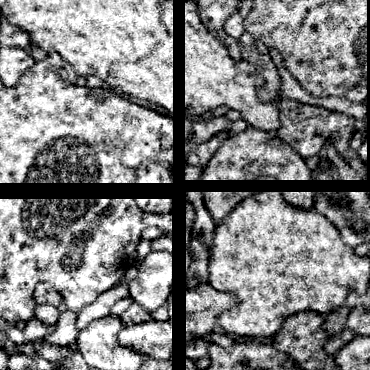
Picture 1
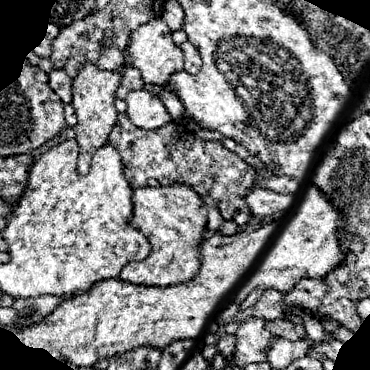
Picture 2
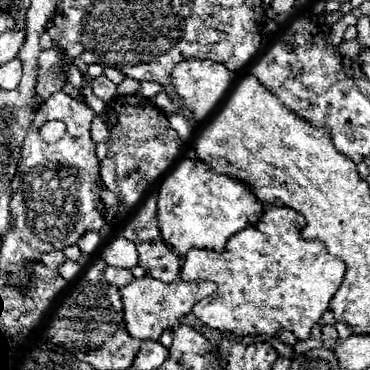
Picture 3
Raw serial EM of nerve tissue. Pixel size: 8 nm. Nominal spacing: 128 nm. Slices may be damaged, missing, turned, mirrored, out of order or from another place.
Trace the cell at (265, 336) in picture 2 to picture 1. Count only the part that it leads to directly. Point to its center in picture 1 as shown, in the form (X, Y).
(235, 26)

